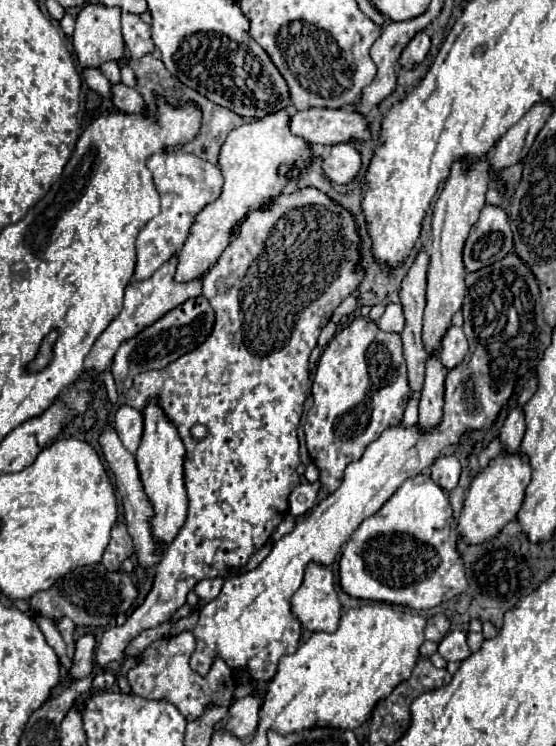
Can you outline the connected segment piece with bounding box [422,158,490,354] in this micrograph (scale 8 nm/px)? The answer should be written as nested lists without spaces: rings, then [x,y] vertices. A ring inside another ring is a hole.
[[[480,158],[478,162],[474,162],[468,172],[464,172],[462,166],[464,166],[462,162],[456,162],[452,166],[452,172],[444,184],[440,198],[436,200],[434,214],[432,214],[432,238],[428,244],[428,256],[430,256],[428,292],[426,292],[426,310],[424,310],[424,330],[422,330],[422,340],[428,354],[438,352],[440,340],[446,328],[450,326],[452,316],[462,306],[464,292],[466,292],[464,288],[466,268],[462,264],[462,248],[464,248],[466,236],[470,234],[470,228],[478,220],[478,214],[484,206],[484,194],[490,184],[486,158]]]

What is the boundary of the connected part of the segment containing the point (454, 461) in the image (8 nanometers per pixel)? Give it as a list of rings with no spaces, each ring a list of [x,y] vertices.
[[[438,456],[438,460],[432,464],[432,480],[444,490],[456,488],[460,472],[462,466],[456,456]]]

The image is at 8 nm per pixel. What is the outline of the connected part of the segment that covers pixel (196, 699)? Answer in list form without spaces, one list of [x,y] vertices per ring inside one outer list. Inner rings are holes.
[[[180,632],[176,636],[166,636],[166,638],[152,642],[138,658],[138,664],[134,668],[130,668],[130,672],[128,672],[128,682],[132,686],[132,692],[142,698],[148,698],[148,700],[172,702],[184,714],[184,718],[188,722],[200,718],[208,704],[228,706],[232,700],[232,692],[236,688],[232,670],[218,656],[212,662],[210,674],[198,676],[188,664],[190,656],[194,654],[194,648],[196,648],[196,638],[192,632]]]

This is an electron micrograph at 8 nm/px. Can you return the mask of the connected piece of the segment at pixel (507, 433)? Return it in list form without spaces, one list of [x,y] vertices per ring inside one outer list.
[[[522,406],[514,408],[504,426],[502,426],[502,434],[504,434],[504,448],[508,448],[508,452],[512,450],[518,450],[520,444],[522,444],[522,438],[524,438],[524,432],[526,432],[526,420],[524,420],[524,412],[522,412]]]

